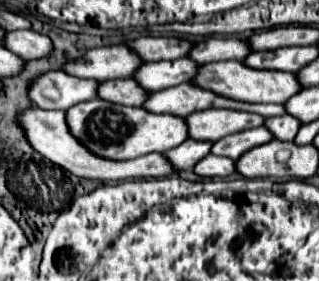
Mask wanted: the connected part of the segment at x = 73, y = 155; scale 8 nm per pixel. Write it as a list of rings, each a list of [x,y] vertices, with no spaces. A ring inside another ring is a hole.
[[[32,105],[32,107],[18,111],[16,123],[20,123],[24,137],[28,139],[28,143],[32,145],[32,149],[36,153],[40,153],[48,161],[60,165],[62,169],[70,171],[76,177],[96,179],[96,181],[122,181],[122,179],[130,179],[130,177],[138,177],[138,179],[140,177],[168,177],[174,173],[172,165],[160,153],[150,153],[150,155],[144,155],[144,157],[132,159],[132,161],[110,161],[110,159],[102,159],[102,157],[90,153],[68,131],[64,111],[44,111],[44,109],[38,109]]]

